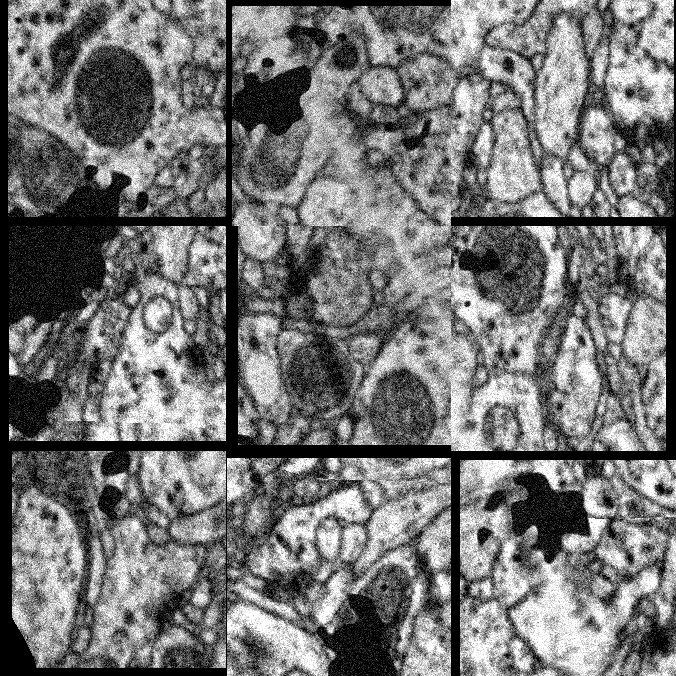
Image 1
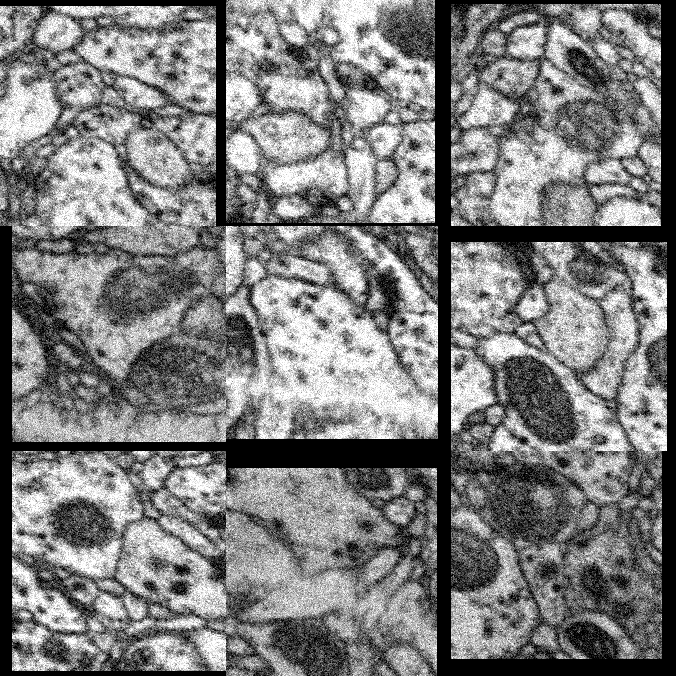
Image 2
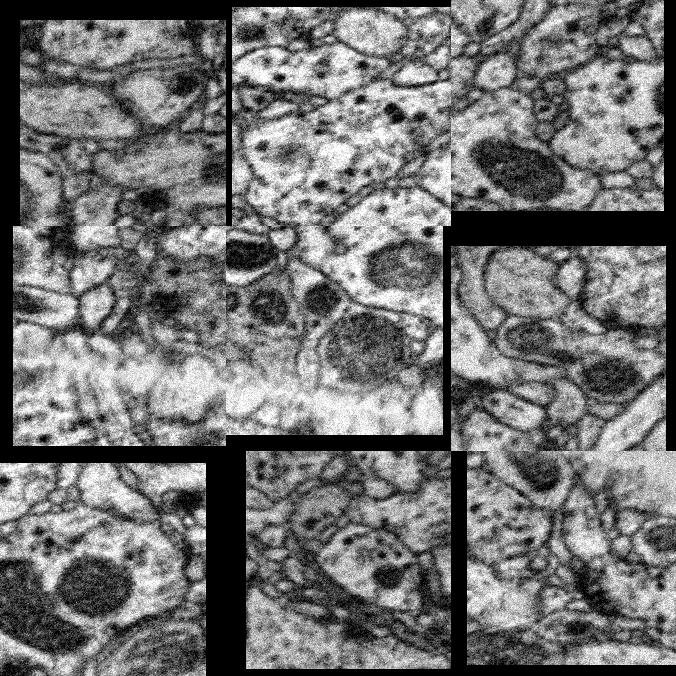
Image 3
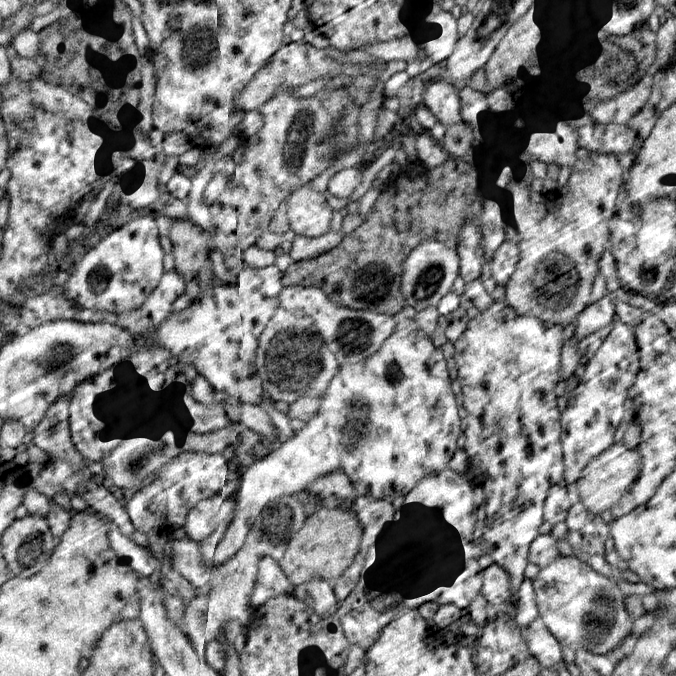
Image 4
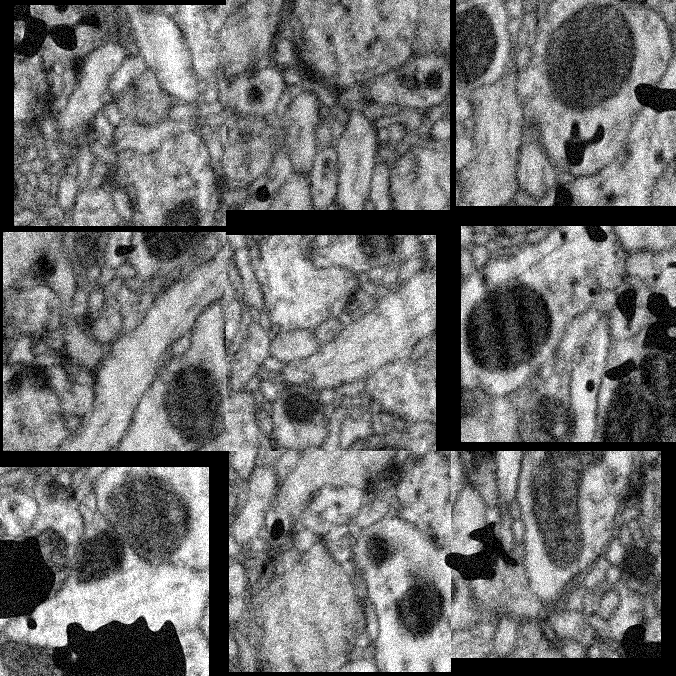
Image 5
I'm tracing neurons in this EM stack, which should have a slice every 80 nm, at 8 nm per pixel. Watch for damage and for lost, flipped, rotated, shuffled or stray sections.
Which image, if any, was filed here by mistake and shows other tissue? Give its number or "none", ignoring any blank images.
5

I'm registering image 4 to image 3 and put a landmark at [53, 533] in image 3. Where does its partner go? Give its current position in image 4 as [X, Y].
[270, 3]

